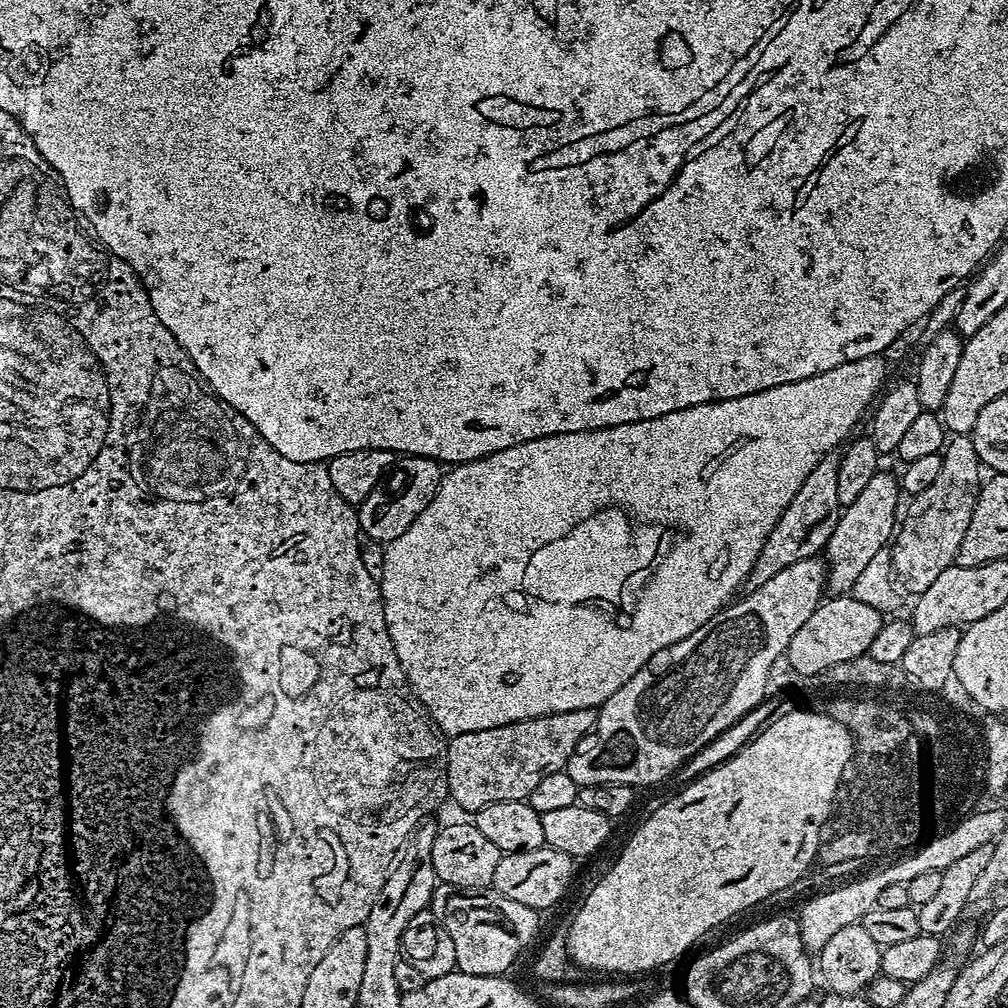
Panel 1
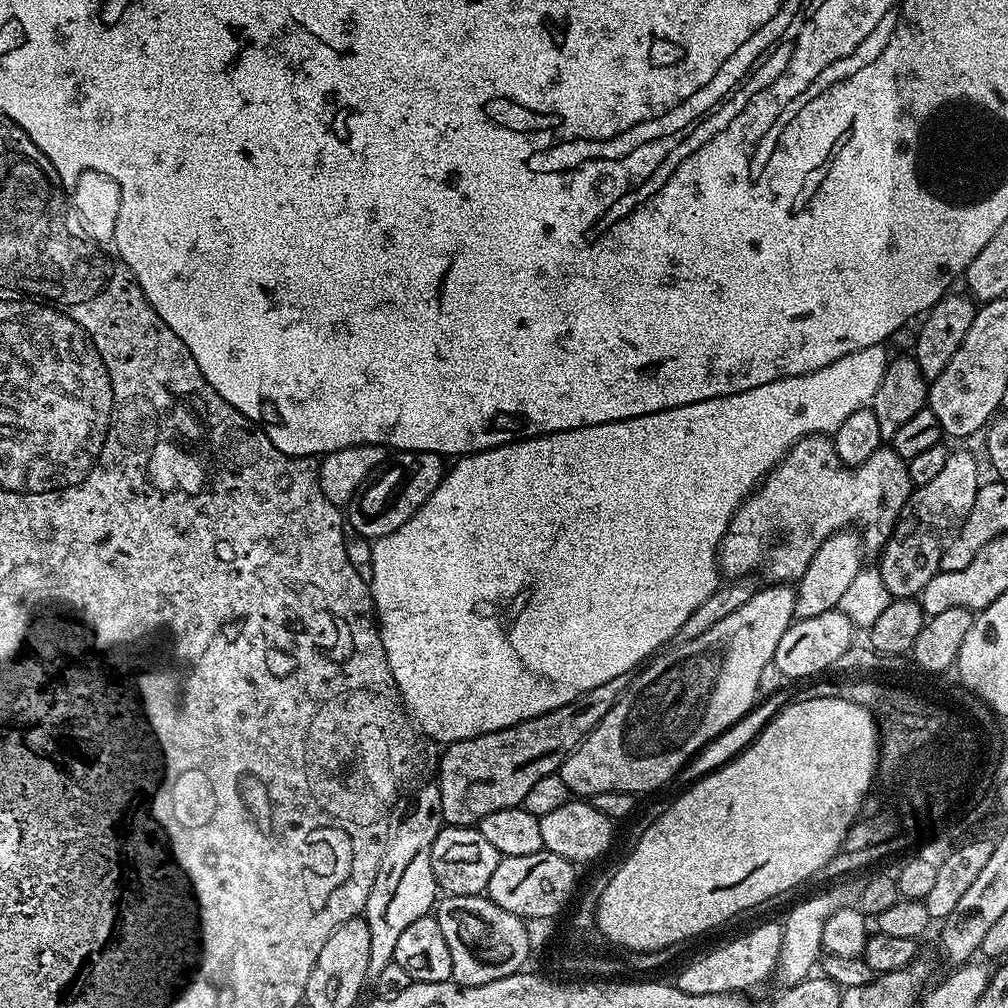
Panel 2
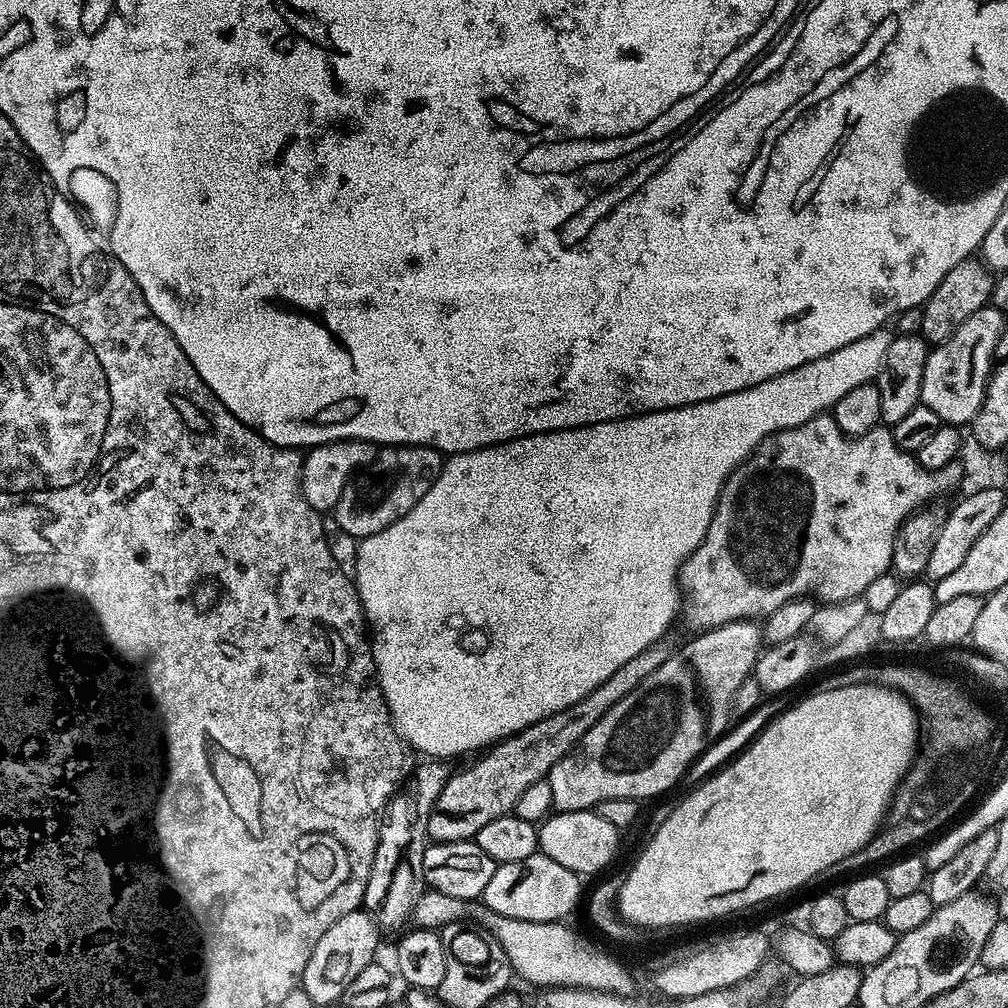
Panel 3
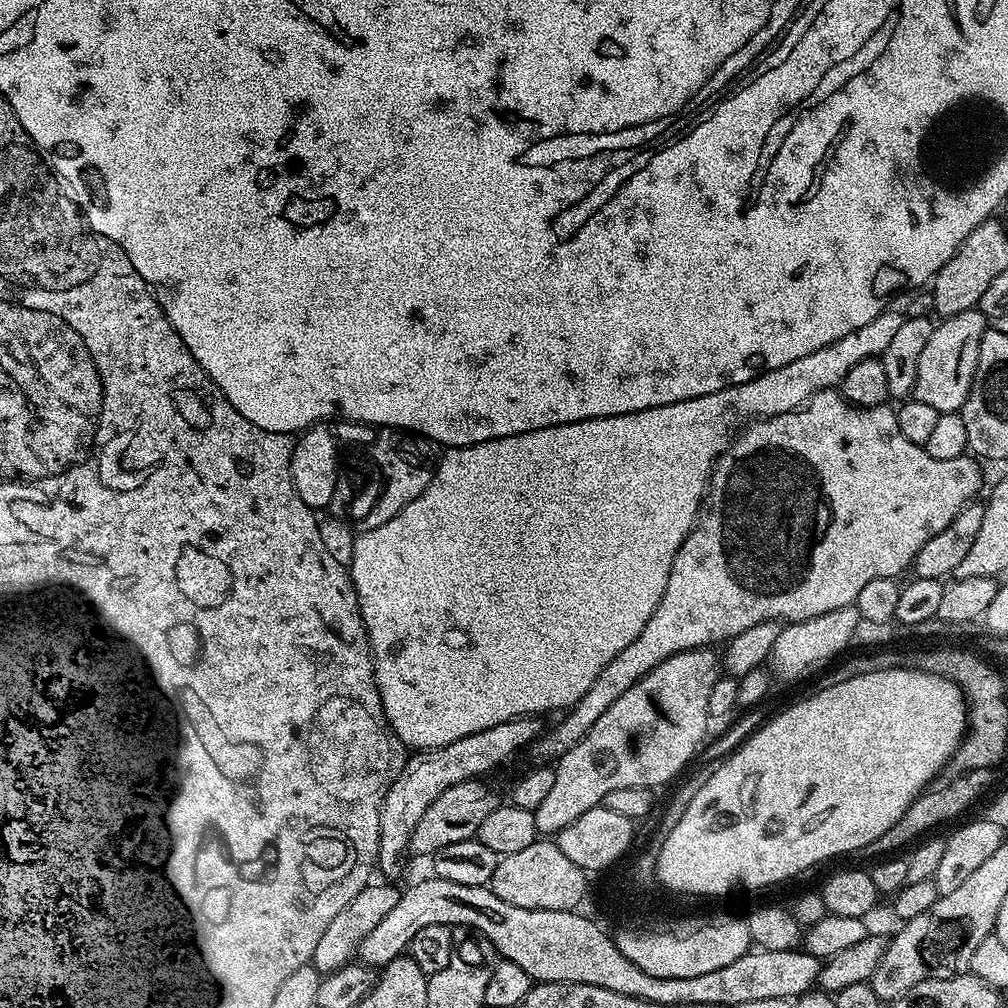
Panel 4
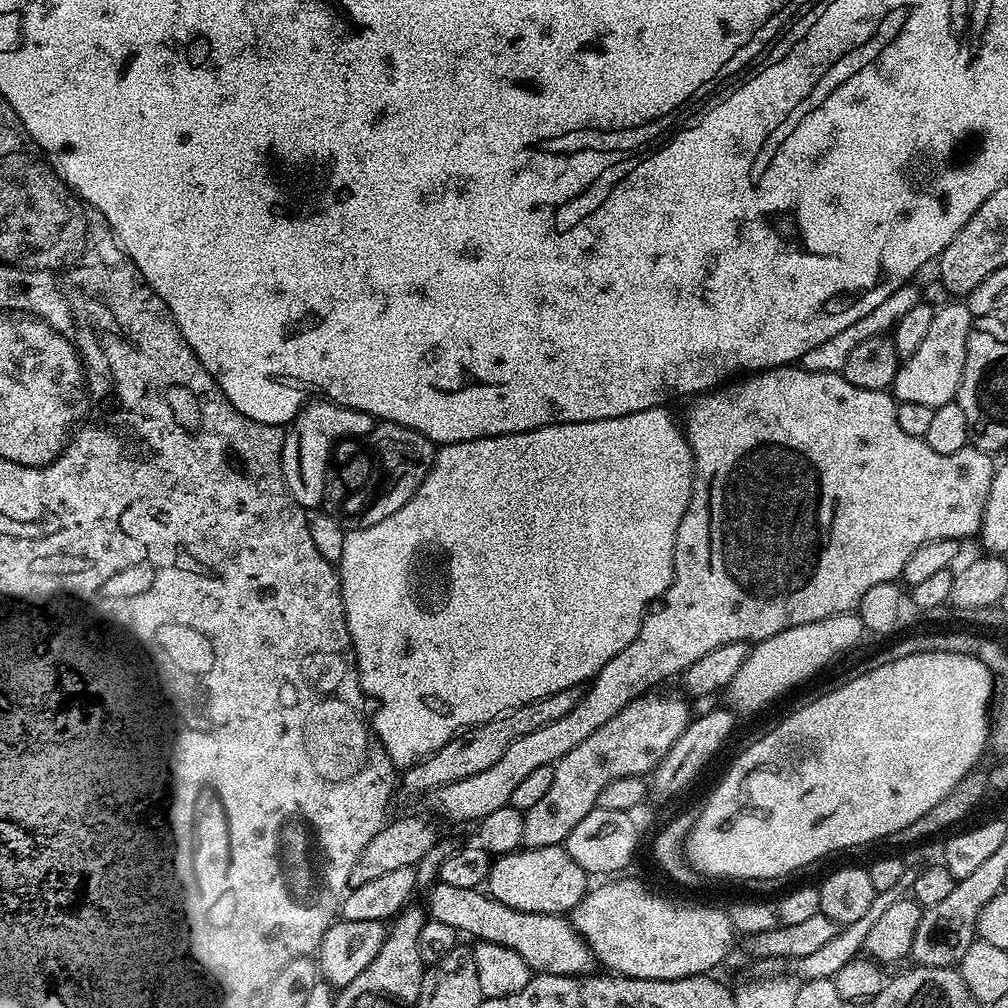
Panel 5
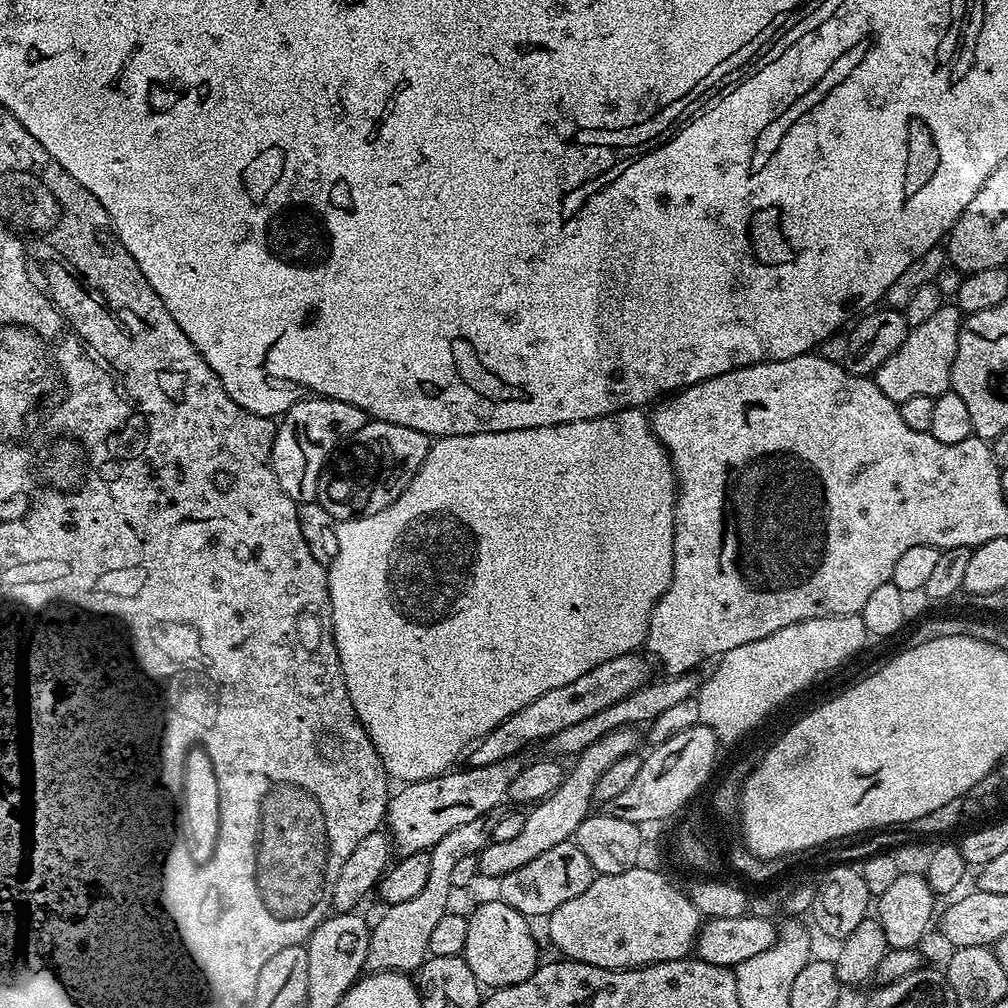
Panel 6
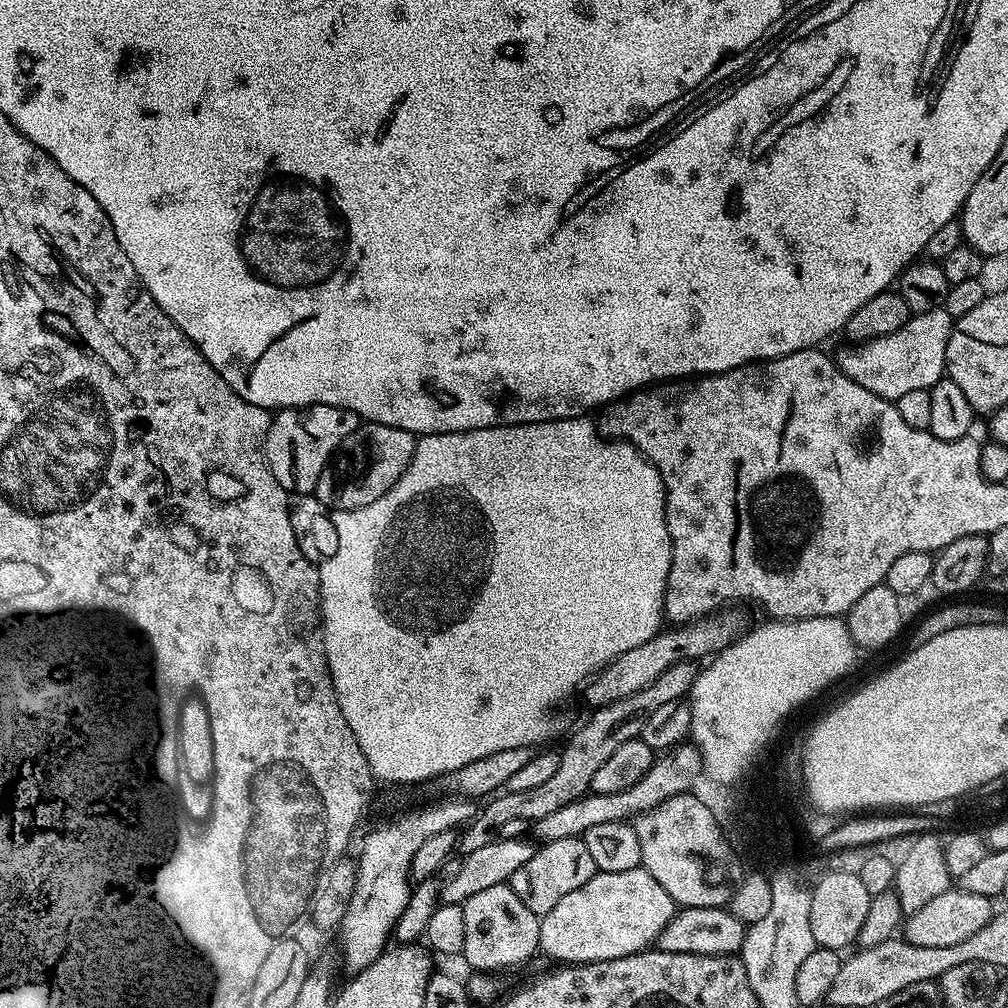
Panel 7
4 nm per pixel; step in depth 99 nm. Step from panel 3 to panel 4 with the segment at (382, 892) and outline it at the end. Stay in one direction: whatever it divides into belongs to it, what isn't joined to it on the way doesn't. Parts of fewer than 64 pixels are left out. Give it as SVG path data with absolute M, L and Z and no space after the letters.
M520 716L518 719L508 720L506 723L499 723L492 726L489 730L480 730L476 734L466 735L464 738L458 738L458 742L450 742L441 748L429 748L427 750L417 751L409 755L404 762L404 769L398 774L396 781L390 786L390 790L384 799L384 805L380 811L380 854L378 857L379 871L384 871L388 878L396 878L400 872L400 863L403 862L403 852L409 851L412 835L416 829L416 823L426 814L426 806L438 798L450 786L458 782L466 782L477 778L487 777L487 772L492 772L499 766L503 760L508 760L515 754L519 748L527 749L531 741L541 735L541 719L534 716Z

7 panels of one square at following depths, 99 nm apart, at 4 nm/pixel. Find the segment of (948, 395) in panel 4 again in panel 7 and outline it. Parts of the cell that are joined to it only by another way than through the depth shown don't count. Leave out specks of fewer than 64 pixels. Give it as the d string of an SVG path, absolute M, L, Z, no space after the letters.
M944 307L918 312L909 315L907 322L892 334L848 346L852 348L835 353L834 359L851 380L858 382L858 386L866 386L870 394L894 402L902 398L902 394L930 390L939 380L945 379L946 342L950 342L953 323L953 316Z

